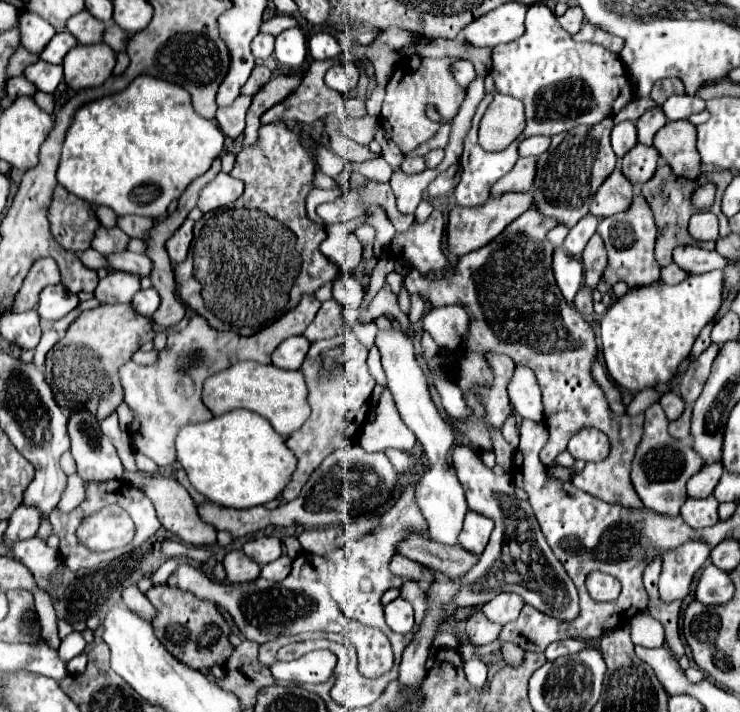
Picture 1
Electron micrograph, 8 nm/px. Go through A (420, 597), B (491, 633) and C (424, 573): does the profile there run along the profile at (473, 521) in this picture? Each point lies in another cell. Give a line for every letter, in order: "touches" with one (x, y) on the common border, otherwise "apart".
A: apart
B: apart
C: apart

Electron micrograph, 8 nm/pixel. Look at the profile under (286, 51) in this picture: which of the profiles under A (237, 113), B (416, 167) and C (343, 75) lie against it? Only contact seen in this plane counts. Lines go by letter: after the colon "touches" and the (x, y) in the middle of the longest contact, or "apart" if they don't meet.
A: apart
B: apart
C: apart

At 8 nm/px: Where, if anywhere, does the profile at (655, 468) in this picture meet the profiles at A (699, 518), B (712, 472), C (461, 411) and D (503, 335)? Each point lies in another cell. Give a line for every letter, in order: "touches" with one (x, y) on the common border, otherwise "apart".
A: touches (683, 504)
B: touches (691, 477)
C: apart
D: touches (631, 462)

